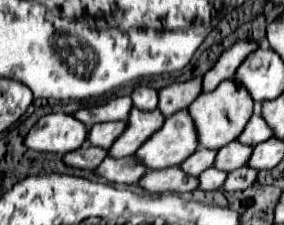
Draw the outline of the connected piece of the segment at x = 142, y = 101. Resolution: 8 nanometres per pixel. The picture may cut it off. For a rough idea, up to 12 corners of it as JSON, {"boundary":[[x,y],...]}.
{"boundary":[[148,86],[132,92],[132,102],[140,110],[158,106],[158,92]]}

